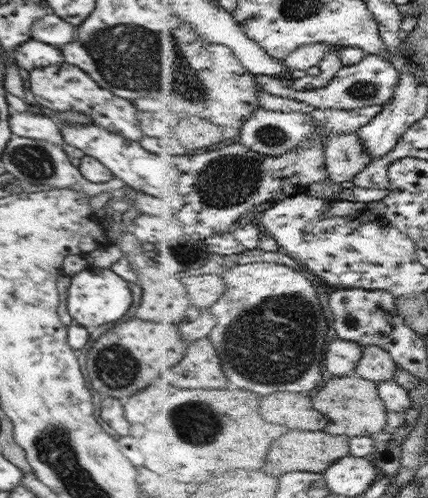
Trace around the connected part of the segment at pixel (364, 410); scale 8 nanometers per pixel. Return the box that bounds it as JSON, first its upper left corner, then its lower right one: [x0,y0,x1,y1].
[314,374,388,435]

